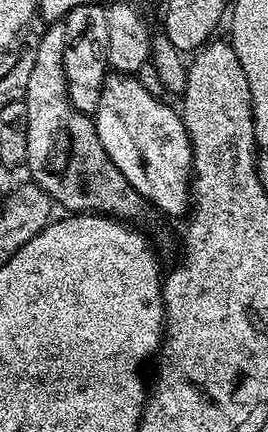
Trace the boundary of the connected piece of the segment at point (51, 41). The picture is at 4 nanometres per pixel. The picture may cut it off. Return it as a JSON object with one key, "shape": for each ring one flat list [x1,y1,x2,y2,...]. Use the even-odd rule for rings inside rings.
{"shape":[[51,24,46,29,39,42,34,43,33,73,29,76,25,99,29,108,29,152,25,170,31,173,30,181,40,186,51,197,56,207,64,206,67,209,64,211,71,214,106,214,120,220,139,218,149,210,148,203,139,195,137,188,133,188,133,184,129,184,129,180,121,176,117,164,109,160,109,152,105,152,97,136,94,117,77,112,77,108,73,108,73,104,67,98,67,77,63,67,67,51,65,28,62,24]]}

